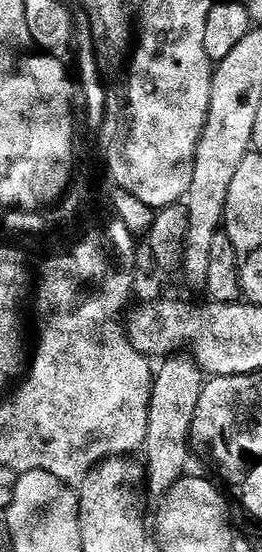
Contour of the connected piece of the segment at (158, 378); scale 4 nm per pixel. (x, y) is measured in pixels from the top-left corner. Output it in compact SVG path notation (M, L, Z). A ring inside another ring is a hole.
M187 353L165 355L152 377L152 392L146 417L146 437L142 448L142 466L146 491L162 497L185 474L190 454L189 431L206 376ZM160 363L160 367L159 367Z

